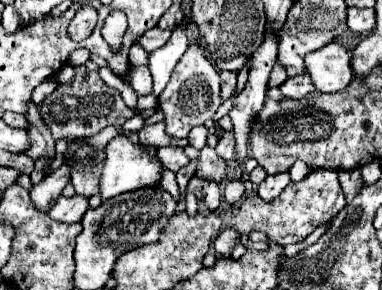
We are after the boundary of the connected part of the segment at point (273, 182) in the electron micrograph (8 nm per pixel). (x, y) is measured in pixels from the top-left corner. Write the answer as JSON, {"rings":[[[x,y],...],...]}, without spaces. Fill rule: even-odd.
{"rings":[[[281,172],[281,174],[275,174],[275,176],[267,176],[267,178],[259,184],[259,198],[265,200],[265,202],[275,200],[289,182],[291,182],[291,180],[289,180],[289,172]]]}

